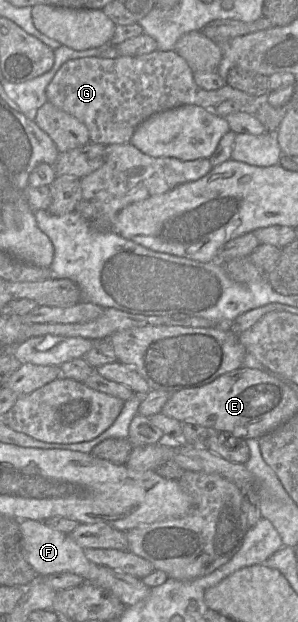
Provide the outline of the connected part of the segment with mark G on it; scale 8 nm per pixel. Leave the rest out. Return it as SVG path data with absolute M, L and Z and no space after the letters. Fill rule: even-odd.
M156 50L140 56L118 56L116 58L101 58L90 56L71 59L62 64L46 88L47 102L69 113L86 125L90 142L111 145L129 143L140 123L147 118L184 105L198 105L214 110L217 105L226 100L233 100L245 108L254 100L254 96L224 85L218 90L204 90L193 78L194 71L188 63L174 50Z

